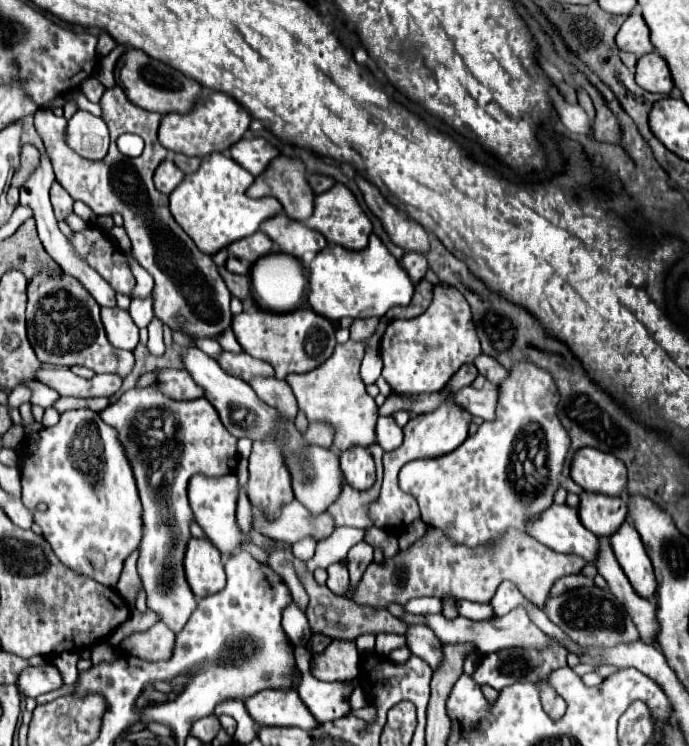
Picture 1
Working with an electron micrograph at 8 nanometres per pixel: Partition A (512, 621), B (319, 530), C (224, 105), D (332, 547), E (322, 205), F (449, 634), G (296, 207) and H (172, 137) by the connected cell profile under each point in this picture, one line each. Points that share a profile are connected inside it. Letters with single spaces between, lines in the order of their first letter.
A F
B
C H
D
E
G

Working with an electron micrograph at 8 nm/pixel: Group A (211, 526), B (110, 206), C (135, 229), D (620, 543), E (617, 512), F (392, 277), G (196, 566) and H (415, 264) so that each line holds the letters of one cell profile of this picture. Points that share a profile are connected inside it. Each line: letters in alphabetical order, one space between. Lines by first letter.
A
B C
D
E
F
G
H

